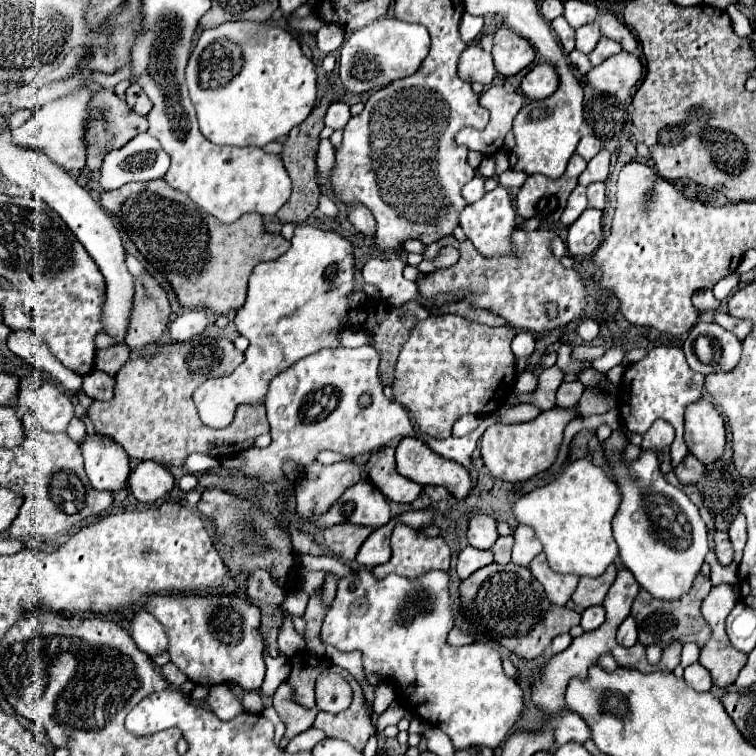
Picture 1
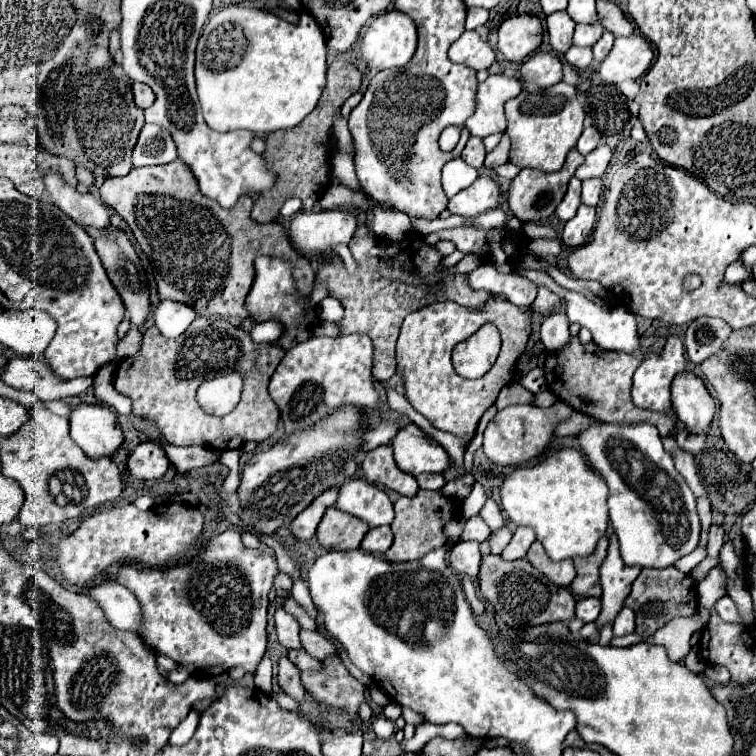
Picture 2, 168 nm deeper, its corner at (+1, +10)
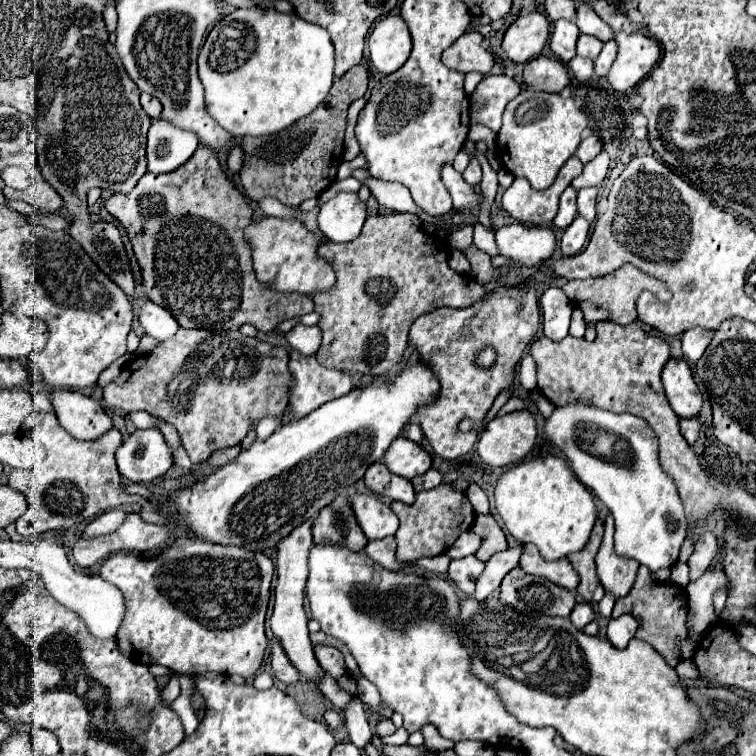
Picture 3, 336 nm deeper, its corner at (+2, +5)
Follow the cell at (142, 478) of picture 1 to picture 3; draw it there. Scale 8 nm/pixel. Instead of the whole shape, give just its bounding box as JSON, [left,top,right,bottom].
[116,429,172,483]

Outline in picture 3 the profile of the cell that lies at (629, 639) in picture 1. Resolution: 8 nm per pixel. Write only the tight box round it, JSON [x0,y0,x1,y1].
[606,615,638,647]

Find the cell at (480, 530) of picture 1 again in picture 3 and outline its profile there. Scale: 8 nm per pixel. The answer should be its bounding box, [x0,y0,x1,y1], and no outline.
[448,529,482,559]

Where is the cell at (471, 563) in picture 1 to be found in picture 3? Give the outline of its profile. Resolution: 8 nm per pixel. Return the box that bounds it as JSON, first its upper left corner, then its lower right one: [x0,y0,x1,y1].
[446,555,484,595]

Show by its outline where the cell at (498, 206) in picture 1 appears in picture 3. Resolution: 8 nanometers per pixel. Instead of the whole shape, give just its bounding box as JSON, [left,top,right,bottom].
[442,165,482,213]

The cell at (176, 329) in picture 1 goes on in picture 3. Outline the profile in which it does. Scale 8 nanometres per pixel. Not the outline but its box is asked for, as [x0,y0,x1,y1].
[138,301,180,341]

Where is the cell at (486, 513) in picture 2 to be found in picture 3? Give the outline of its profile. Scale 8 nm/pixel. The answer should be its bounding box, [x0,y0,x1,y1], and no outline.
[466,483,490,515]

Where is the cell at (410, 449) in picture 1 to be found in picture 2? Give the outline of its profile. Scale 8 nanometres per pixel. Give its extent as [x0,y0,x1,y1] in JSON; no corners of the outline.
[391,424,449,476]

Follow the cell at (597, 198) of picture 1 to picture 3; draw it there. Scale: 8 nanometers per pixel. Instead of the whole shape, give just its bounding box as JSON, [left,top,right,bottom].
[578,187,598,221]

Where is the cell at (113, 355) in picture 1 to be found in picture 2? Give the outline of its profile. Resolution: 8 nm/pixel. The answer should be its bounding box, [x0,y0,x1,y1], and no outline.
[117,328,143,360]

